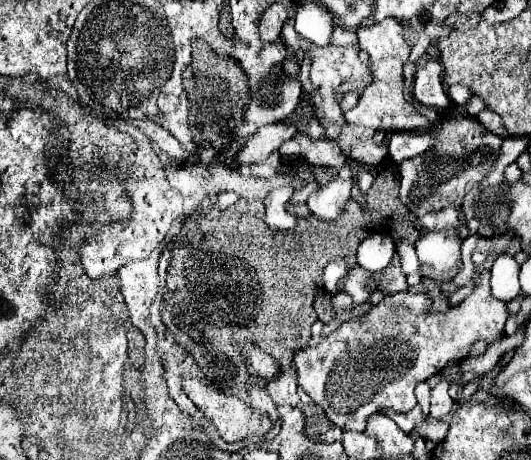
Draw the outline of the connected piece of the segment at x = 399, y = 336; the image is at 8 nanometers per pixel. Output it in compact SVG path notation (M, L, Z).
M484 269L484 271L480 273L480 279L478 279L478 285L474 287L474 291L472 291L472 293L470 293L460 305L456 305L456 307L448 307L444 313L432 313L432 301L430 301L428 295L414 295L414 293L408 293L408 291L406 291L406 293L386 295L378 305L374 305L374 307L366 313L366 319L364 319L364 321L350 319L350 321L346 321L344 325L340 325L336 331L332 331L328 337L324 337L316 347L306 347L306 349L294 353L294 365L296 365L296 373L298 373L298 385L300 385L310 397L312 397L312 401L314 401L316 405L320 405L320 407L324 409L326 417L328 417L334 425L338 425L340 429L364 431L364 427L366 427L366 419L368 419L372 413L380 411L380 409L394 409L394 411L398 411L398 413L408 413L408 411L416 405L414 387L416 387L418 383L426 381L428 377L440 373L446 365L450 365L450 363L458 363L458 361L470 357L470 355L472 355L472 347L474 347L476 341L484 341L486 345L490 345L490 343L494 343L494 341L500 341L500 339L504 337L504 323L506 323L506 319L508 319L506 303L494 299L492 293L490 293L490 271L488 271L488 269Z

